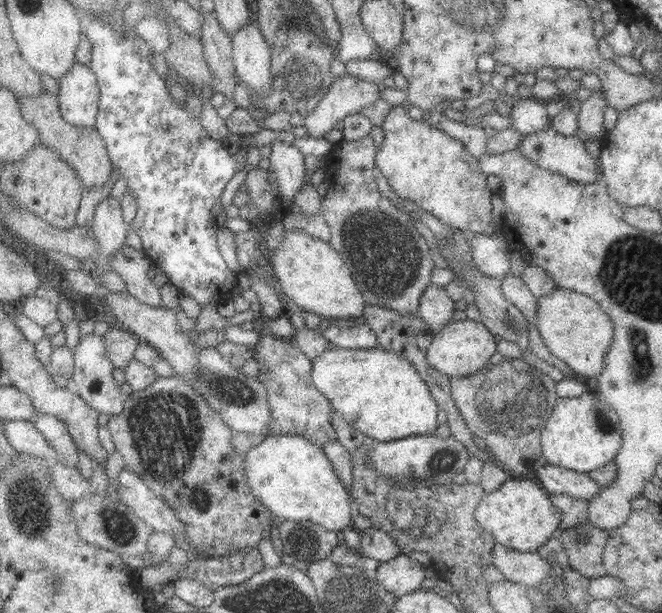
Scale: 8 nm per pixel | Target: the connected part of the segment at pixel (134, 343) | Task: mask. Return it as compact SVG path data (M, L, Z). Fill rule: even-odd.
M126 327L120 330L111 329L104 338L108 356L112 358L116 368L124 370L137 359L138 349L145 342Z

